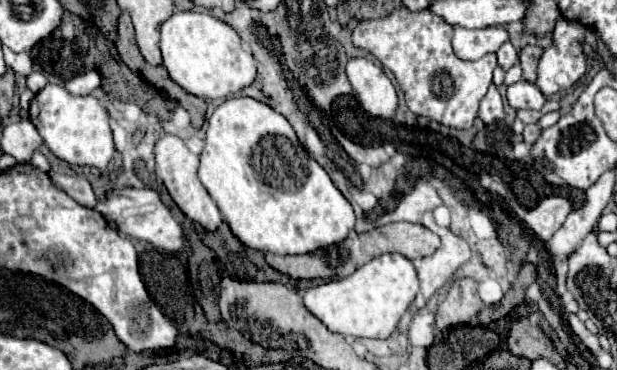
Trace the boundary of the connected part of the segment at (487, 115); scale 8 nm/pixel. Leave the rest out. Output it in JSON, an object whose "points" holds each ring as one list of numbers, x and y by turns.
{"points":[[490,85,486,97,482,99,478,117,484,123,492,123,492,121,498,121,498,119,504,117,504,103,502,103,502,97,500,97,500,93,498,93,498,89,494,85]]}

